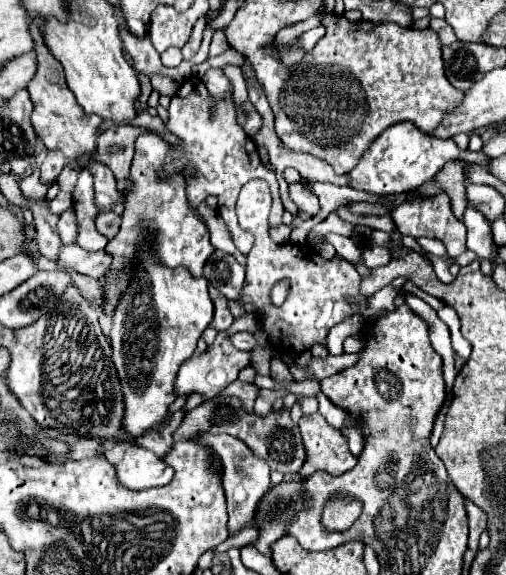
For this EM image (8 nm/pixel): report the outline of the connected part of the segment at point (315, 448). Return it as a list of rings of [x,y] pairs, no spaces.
[[[318,412],[300,418],[302,442],[306,448],[306,462],[302,466],[302,476],[308,478],[316,470],[326,470],[334,476],[340,476],[354,468],[356,458],[350,454],[346,438],[340,430],[330,426],[326,418]]]

